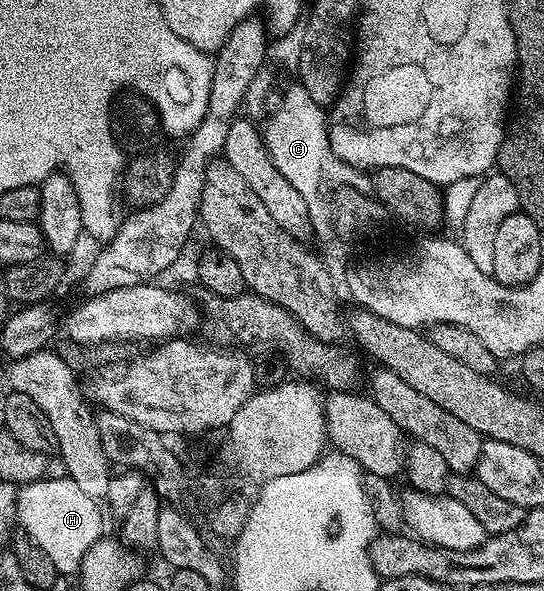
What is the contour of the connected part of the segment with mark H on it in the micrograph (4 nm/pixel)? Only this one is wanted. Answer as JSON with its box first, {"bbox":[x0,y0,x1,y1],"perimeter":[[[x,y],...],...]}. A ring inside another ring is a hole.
{"bbox":[17,475,104,575],"perimeter":[[[51,475],[24,486],[18,496],[17,521],[19,525],[23,524],[22,532],[32,537],[55,565],[63,565],[63,575],[67,575],[67,565],[79,565],[67,561],[67,557],[81,557],[79,541],[87,545],[87,537],[101,537],[104,532],[99,507],[100,502],[81,491],[74,479],[68,475]],[[71,541],[75,541],[75,545],[71,545]],[[59,557],[63,557],[63,561],[59,561]]]}

